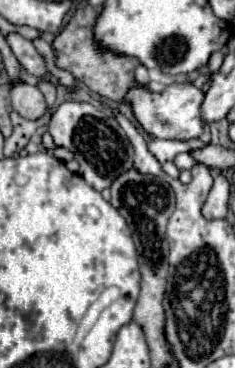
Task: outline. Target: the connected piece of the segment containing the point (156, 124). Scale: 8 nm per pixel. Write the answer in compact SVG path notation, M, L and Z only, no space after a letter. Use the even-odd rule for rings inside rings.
M172 83L162 93L152 93L146 87L136 85L128 89L124 101L132 107L134 119L152 139L194 139L204 131L204 121L200 115L204 93L192 83Z

